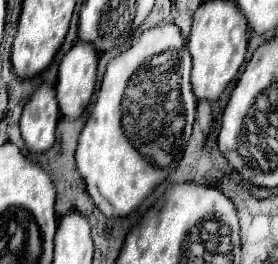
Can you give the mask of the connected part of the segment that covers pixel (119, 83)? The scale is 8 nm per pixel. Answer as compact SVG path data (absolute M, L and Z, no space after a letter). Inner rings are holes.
M162 22L146 30L138 42L108 62L94 110L80 132L76 148L76 168L86 182L90 198L104 216L128 216L178 166L192 134L196 114L196 96L190 86L190 66L192 62L186 42L180 36L180 28L172 22Z

